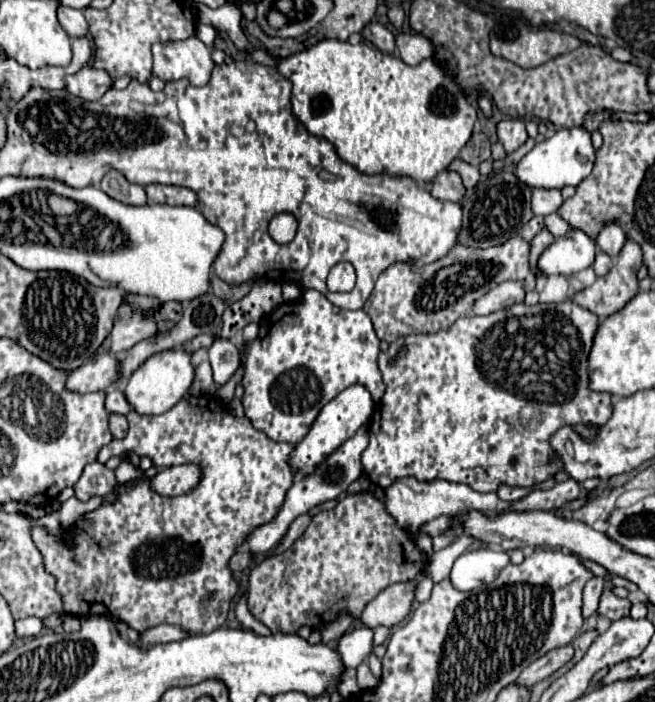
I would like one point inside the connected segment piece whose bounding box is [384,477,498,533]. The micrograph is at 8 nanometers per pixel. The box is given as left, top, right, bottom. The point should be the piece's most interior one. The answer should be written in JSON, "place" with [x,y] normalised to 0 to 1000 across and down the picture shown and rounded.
{"place":[627,717]}

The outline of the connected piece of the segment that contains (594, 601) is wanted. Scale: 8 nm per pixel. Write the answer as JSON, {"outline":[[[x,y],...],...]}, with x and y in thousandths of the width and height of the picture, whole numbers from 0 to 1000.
{"outline":[[[904,822],[895,836],[892,836],[892,862],[889,862],[889,879],[898,882],[904,873],[913,868],[913,853],[922,839],[922,825],[919,822]]]}

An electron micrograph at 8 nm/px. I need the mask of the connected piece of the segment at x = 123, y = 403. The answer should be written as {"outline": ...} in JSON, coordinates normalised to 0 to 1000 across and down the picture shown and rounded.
{"outline":[[[174,551],[165,557],[162,563],[162,583],[165,588],[183,588],[183,591],[192,591],[202,580],[195,577],[192,566],[189,566],[189,557],[183,551]]]}

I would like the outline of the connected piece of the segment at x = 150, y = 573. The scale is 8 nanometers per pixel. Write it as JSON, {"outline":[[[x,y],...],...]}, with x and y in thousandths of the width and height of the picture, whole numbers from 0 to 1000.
{"outline":[[[287,563],[281,583],[260,583],[247,591],[214,591],[205,583],[195,588],[198,611],[189,625],[171,625],[156,637],[156,657],[171,648],[202,642],[214,651],[226,651],[235,665],[296,660],[308,671],[308,682],[293,702],[275,708],[247,708],[235,702],[220,682],[208,694],[183,694],[183,708],[195,708],[192,717],[159,719],[122,736],[107,754],[107,774],[101,776],[92,759],[76,759],[70,751],[52,751],[52,774],[67,793],[67,808],[89,828],[85,839],[98,856],[98,873],[104,876],[165,876],[186,882],[211,902],[244,890],[269,890],[287,905],[311,905],[342,890],[351,853],[363,845],[363,830],[348,811],[348,799],[357,791],[366,771],[373,774],[394,748],[415,742],[424,731],[437,699],[449,685],[449,674],[440,662],[446,637],[409,625],[400,614],[388,611],[376,594],[357,594],[330,568]]]}

